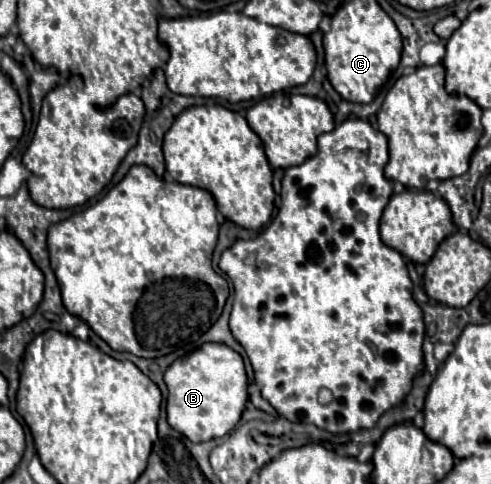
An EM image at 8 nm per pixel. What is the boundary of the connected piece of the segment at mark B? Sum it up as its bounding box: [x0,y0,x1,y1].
[164,343,248,443]

